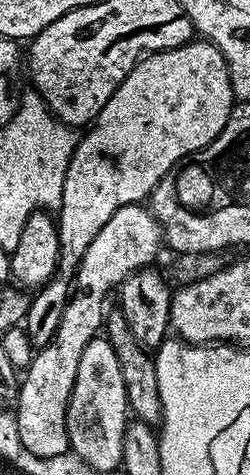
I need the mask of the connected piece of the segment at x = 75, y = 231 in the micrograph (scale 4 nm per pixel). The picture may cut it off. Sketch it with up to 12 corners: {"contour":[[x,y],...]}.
{"contour":[[203,37],[145,54],[76,144],[59,277],[26,330],[45,347],[115,211],[143,204],[234,106]]}

